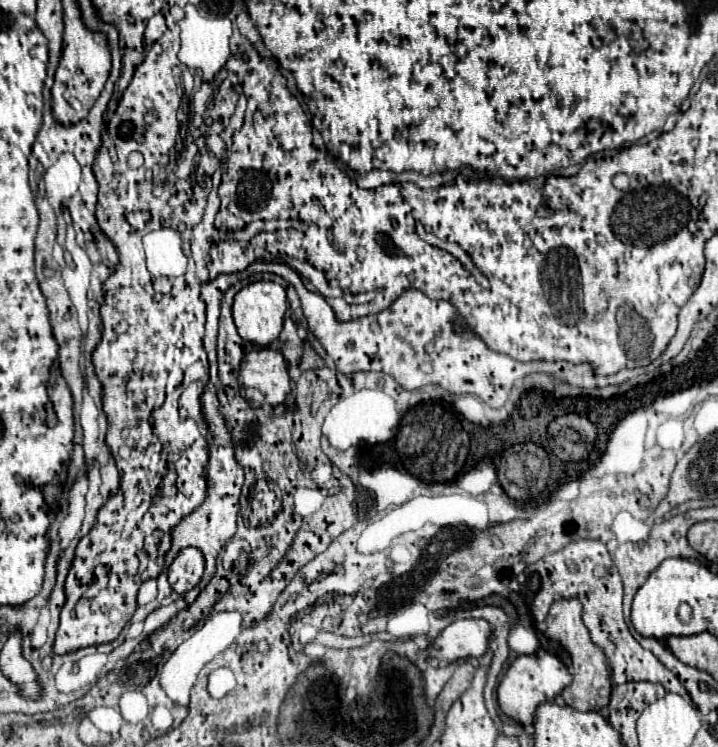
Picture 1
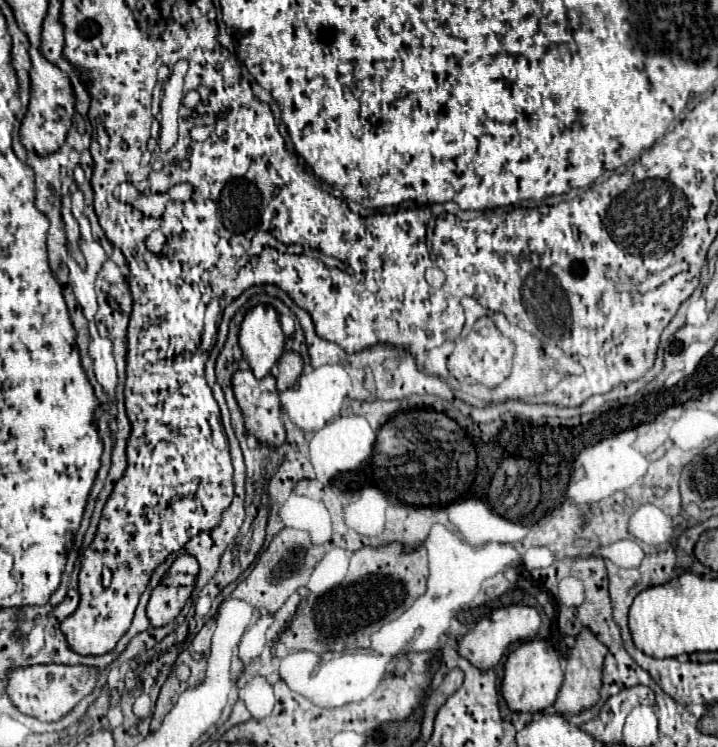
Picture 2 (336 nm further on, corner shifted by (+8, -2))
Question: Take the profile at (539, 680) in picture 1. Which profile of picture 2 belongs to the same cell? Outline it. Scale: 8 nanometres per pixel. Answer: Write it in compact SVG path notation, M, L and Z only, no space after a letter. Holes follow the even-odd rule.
M530 640L522 642L514 652L508 654L504 664L504 680L502 680L502 696L506 698L510 710L516 712L540 712L554 704L558 690L562 686L564 672L558 660L556 650L546 640Z

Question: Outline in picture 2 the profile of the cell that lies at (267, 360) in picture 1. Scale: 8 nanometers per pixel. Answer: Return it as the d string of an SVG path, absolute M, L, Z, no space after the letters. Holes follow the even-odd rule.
M238 370L232 378L232 388L234 388L234 396L236 402L242 410L244 416L244 428L248 434L256 436L258 442L268 444L270 448L278 448L286 442L286 430L282 424L282 406L278 400L278 390L276 390L276 378L272 374L264 376L264 378L256 378L250 370Z

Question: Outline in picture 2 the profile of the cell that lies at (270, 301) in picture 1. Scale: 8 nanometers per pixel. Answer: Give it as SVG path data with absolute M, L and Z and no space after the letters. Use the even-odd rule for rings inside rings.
M258 304L240 326L240 348L256 378L270 374L284 352L284 332L272 306Z

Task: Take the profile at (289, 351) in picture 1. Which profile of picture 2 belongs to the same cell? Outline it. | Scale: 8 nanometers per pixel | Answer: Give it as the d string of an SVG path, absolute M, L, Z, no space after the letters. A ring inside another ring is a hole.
M288 350L282 354L282 358L278 360L278 392L288 390L288 386L292 386L296 382L296 378L302 374L302 356Z

